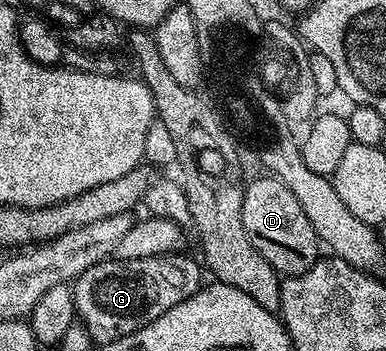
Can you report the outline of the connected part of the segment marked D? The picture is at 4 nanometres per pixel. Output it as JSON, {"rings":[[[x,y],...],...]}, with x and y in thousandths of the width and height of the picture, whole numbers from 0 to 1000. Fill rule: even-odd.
{"rings":[[[723,507],[666,510],[632,536],[630,652],[650,675],[650,698],[692,732],[692,744],[731,789],[782,783],[826,735],[826,684],[764,553]]]}

